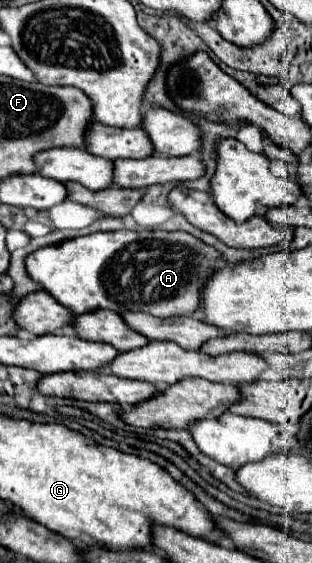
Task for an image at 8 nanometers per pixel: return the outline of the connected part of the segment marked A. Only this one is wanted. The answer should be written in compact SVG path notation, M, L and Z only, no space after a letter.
M122 230L126 234L120 232L96 232L90 236L80 236L80 238L72 238L66 242L60 242L58 246L44 246L42 250L36 250L34 254L26 256L26 272L30 274L30 278L34 282L38 282L42 286L42 290L46 290L48 294L52 294L62 306L66 306L70 312L74 314L84 314L84 312L92 312L92 310L114 310L114 312L126 312L126 310L140 310L140 312L148 312L152 316L160 316L160 318L168 318L168 316L178 316L178 314L192 314L194 310L198 310L198 294L200 294L200 286L202 282L208 278L208 274L216 268L216 258L220 258L220 254L212 248L206 246L204 242L200 242L198 238L194 238L192 234L186 232L162 232L162 230L142 230L142 232L128 232Z

